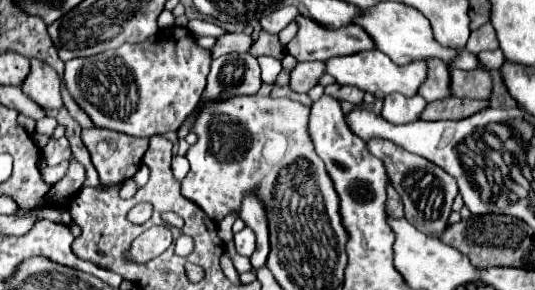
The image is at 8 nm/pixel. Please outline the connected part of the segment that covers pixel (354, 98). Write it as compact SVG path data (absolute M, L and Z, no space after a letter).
M329 85L325 87L325 95L335 97L337 101L347 101L351 105L361 105L363 103L363 91L351 85Z

